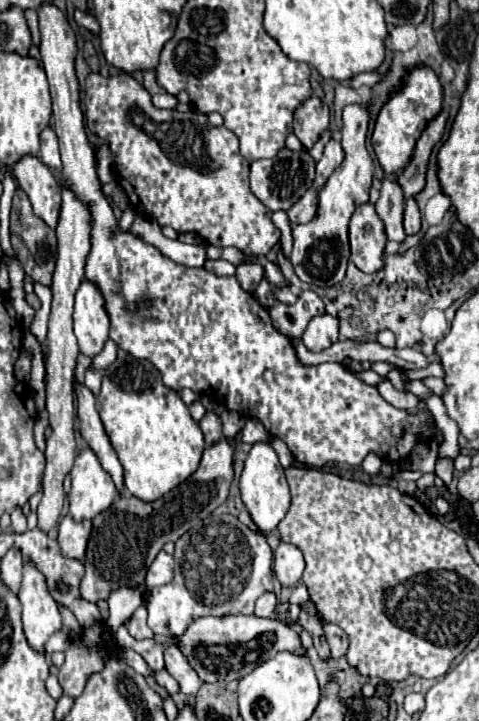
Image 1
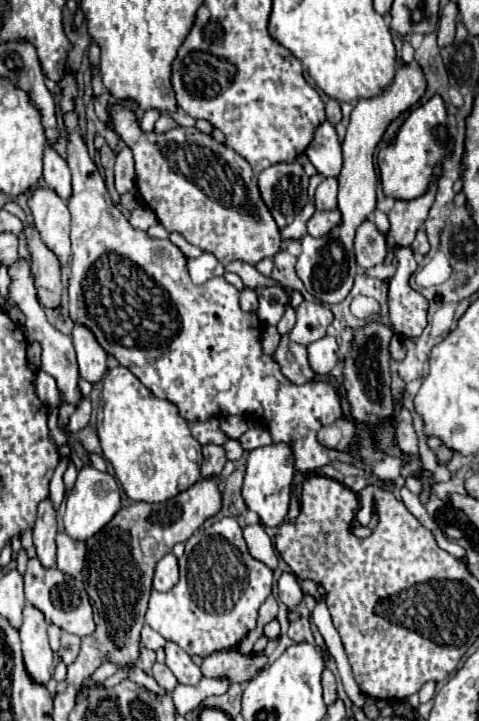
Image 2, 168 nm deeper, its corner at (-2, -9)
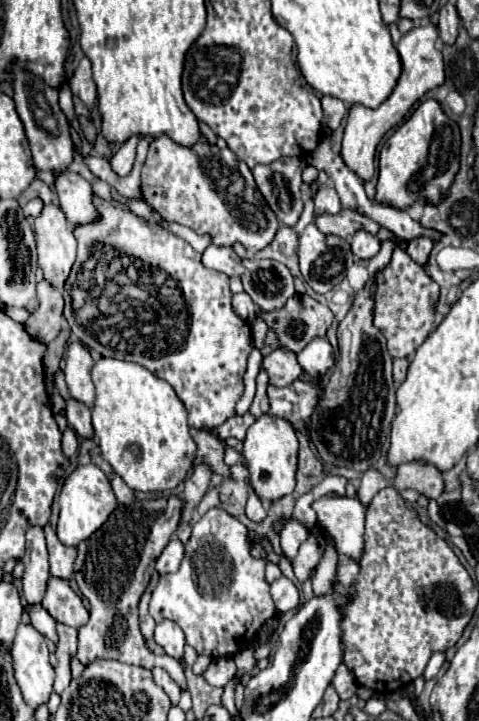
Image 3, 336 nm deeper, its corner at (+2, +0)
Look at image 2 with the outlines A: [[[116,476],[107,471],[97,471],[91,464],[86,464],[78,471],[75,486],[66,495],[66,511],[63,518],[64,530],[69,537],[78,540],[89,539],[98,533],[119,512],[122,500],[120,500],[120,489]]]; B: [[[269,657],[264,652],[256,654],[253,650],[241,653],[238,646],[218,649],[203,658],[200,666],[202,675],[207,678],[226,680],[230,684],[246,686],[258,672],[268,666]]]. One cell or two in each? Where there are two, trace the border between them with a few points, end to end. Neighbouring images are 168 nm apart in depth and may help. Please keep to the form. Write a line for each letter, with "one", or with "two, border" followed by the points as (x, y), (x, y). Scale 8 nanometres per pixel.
A: one
B: one

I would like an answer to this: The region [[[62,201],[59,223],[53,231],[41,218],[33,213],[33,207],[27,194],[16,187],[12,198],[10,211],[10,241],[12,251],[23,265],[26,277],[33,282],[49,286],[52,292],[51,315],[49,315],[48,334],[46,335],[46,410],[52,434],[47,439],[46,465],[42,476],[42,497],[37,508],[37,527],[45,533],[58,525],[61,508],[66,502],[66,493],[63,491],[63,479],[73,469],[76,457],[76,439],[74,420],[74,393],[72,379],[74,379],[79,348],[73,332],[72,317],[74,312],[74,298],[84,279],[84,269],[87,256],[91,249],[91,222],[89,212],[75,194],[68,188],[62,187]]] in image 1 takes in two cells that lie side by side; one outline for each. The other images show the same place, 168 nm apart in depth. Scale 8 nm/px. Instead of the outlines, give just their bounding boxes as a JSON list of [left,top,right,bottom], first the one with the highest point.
[[10,186,58,287],[37,187,91,533]]

